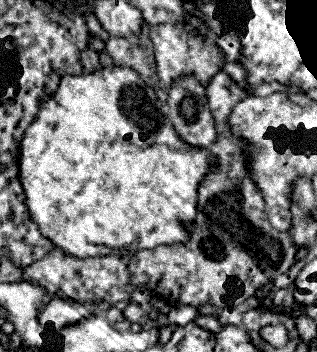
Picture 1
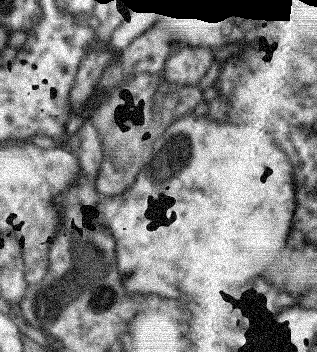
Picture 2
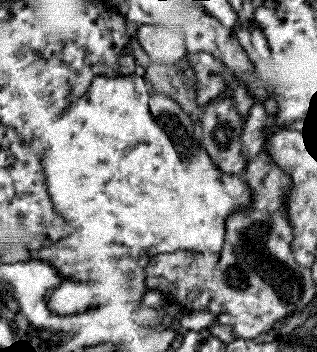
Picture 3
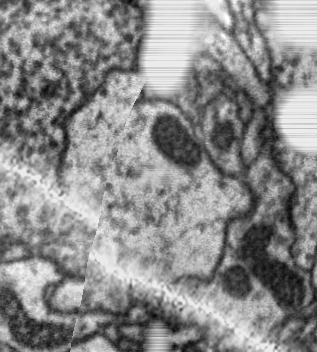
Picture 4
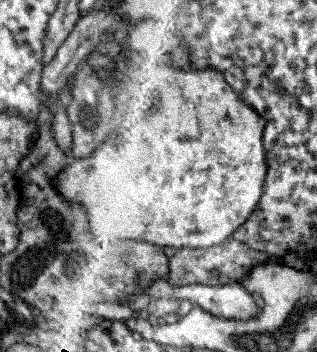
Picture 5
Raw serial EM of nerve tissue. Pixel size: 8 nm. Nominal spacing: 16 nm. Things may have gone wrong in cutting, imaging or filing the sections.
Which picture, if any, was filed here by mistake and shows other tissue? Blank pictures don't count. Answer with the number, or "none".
none

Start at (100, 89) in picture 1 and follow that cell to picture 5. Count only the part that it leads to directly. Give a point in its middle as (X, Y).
(183, 164)

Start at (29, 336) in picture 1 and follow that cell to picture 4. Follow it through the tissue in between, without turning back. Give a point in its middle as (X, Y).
(7, 299)

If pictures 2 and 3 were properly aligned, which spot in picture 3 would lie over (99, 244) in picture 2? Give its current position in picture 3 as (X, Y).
(241, 224)

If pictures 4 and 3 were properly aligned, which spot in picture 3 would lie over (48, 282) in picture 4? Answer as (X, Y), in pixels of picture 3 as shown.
(48, 285)

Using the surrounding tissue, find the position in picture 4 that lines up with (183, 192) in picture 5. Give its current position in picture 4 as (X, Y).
(134, 227)

